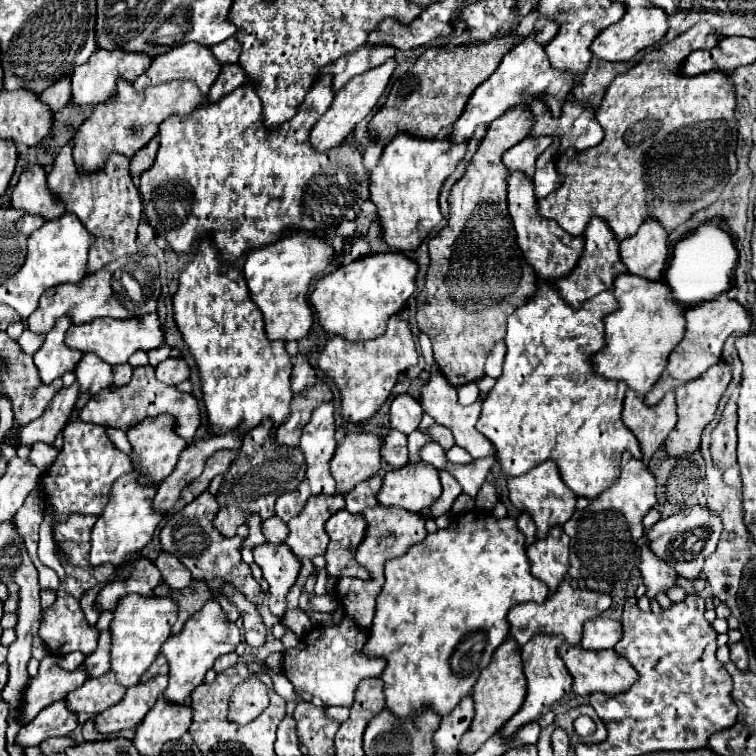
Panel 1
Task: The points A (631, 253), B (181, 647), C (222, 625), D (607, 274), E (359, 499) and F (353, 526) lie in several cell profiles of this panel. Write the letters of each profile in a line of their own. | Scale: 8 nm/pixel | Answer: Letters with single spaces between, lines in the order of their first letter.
A
B C
D
E
F

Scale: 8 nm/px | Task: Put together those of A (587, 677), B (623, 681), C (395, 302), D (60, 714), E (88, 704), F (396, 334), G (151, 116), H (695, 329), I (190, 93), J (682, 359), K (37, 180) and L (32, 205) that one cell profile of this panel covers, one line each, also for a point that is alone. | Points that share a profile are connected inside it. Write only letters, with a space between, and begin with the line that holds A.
A B
C
D
E
F
G I
H J
K L

